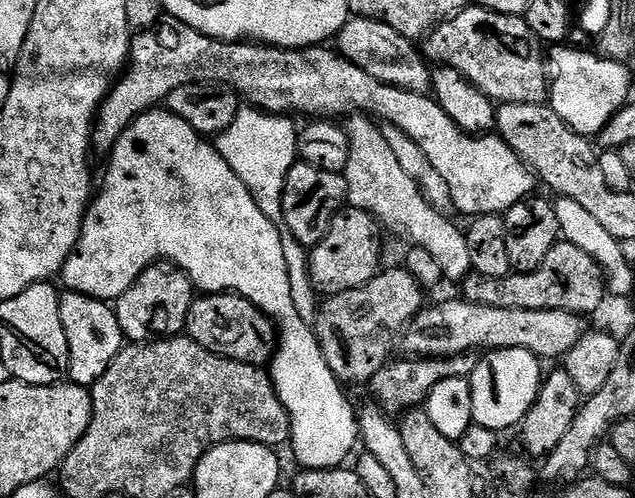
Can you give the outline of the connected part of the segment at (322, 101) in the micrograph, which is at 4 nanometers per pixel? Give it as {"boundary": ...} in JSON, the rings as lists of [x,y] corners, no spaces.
{"boundary":[[[163,20],[152,29],[135,32],[130,38],[130,56],[124,72],[115,80],[114,87],[103,101],[94,122],[92,149],[95,154],[109,155],[123,131],[142,113],[161,106],[176,87],[197,81],[212,81],[233,89],[243,102],[263,113],[295,115],[307,113],[310,119],[342,119],[347,115],[373,115],[383,117],[395,130],[408,135],[417,146],[424,149],[436,170],[448,183],[451,203],[455,210],[467,213],[473,219],[485,213],[505,214],[516,203],[526,200],[535,192],[536,178],[533,169],[516,155],[504,138],[497,135],[471,135],[464,133],[444,111],[433,96],[404,91],[395,85],[382,85],[372,75],[360,71],[348,58],[330,47],[309,49],[275,49],[273,45],[244,41],[221,41],[204,35],[182,21]]]}

